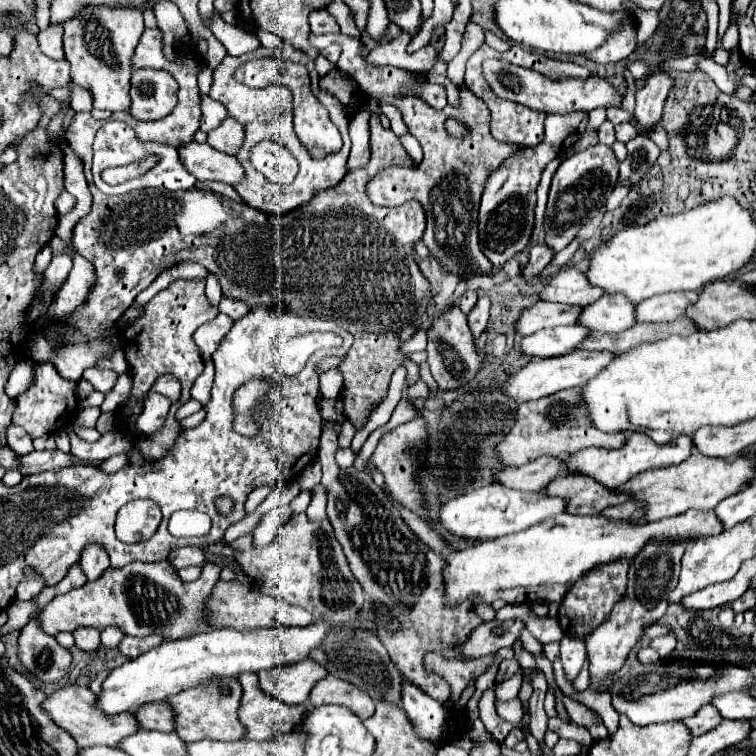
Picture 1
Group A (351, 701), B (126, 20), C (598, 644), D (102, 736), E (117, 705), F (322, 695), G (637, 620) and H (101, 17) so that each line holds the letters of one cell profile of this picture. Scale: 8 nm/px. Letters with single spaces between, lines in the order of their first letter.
A F
B H
C G
D
E

